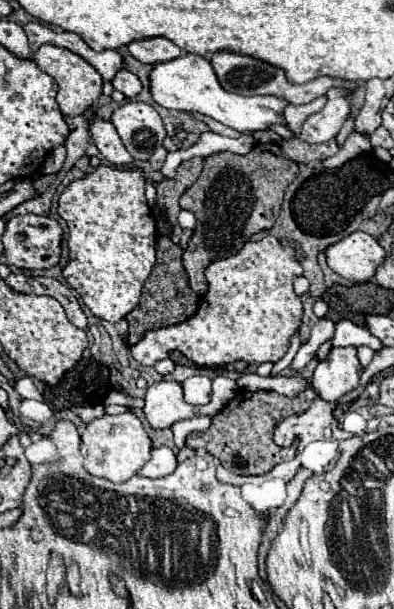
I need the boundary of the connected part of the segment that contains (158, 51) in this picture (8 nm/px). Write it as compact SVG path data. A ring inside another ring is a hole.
M149 37L149 39L139 39L127 45L127 51L141 63L163 63L177 59L181 55L181 49L171 43L165 37Z

